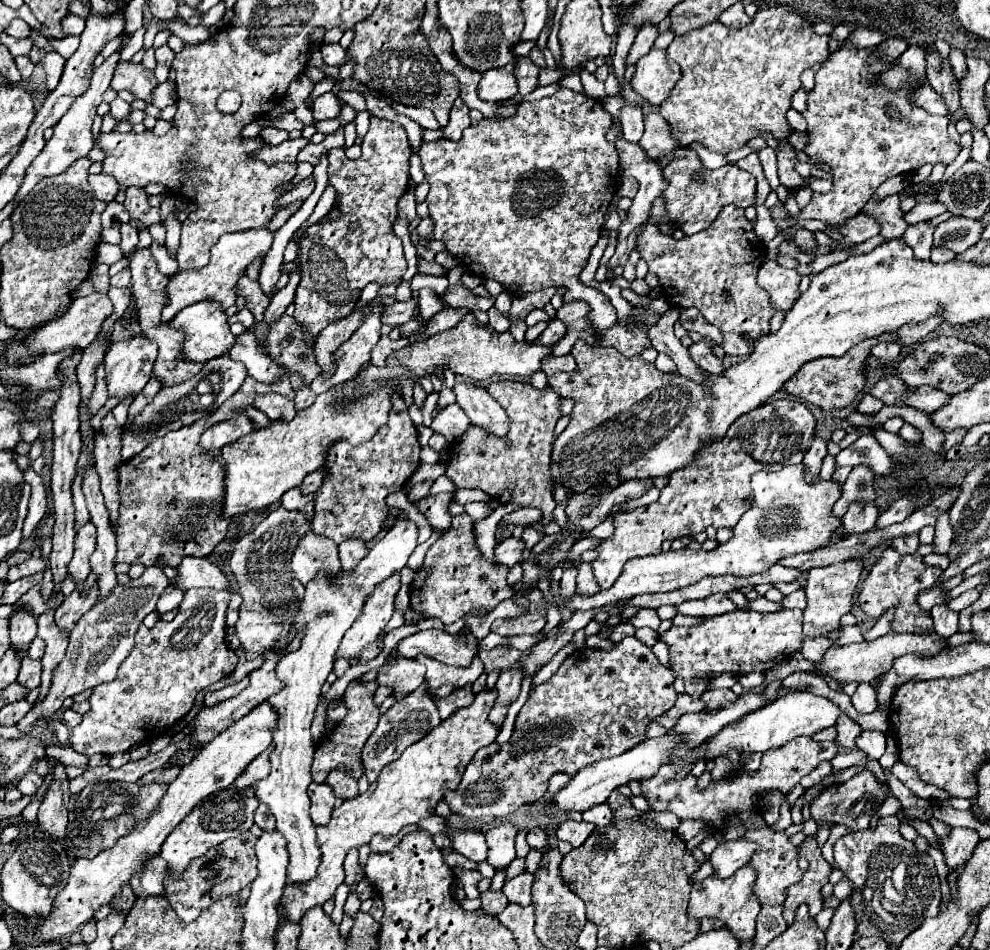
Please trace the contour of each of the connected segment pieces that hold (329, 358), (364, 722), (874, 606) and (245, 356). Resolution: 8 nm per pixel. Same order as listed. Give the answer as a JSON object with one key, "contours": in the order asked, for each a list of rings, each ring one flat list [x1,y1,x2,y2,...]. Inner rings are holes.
{"contours":[[[353,311,349,317,331,323,329,327,323,329,323,333,319,333,315,341,315,357,323,375,335,369,335,349,339,349,339,345,343,345,343,341,347,341,359,325,361,325,361,311]],[[353,679,343,695,343,703,347,707,347,715,345,719,341,719,333,729,329,729,317,743,317,749,315,749,315,761,313,761,313,769,311,769,311,775,313,775,313,781,315,783,325,783,327,779,327,773,331,769,347,769,355,779,359,779,363,775,363,767,361,767,361,751,363,751,363,745,367,741,367,737,373,733,381,713,379,713,379,707,373,703,373,697,375,697,375,691,377,691,379,683,377,681,361,681,361,679]],[[887,547,883,551,883,555,877,559,877,563,873,565,869,577,865,579,861,591,859,591,859,607,863,609,865,615,869,615,871,619,879,619,887,609,893,609,893,621,891,621,891,629,895,633,917,633,917,631,925,631,931,629,931,613,923,611,917,603,917,595,925,589,929,589,939,577,941,577,941,569,939,567,931,567,923,563,923,557,919,553,913,555,901,555,895,549]],[[250,332,237,336,229,357,233,361,241,361,247,367,247,373,261,383,275,383,283,379,283,369,259,347]]]}

